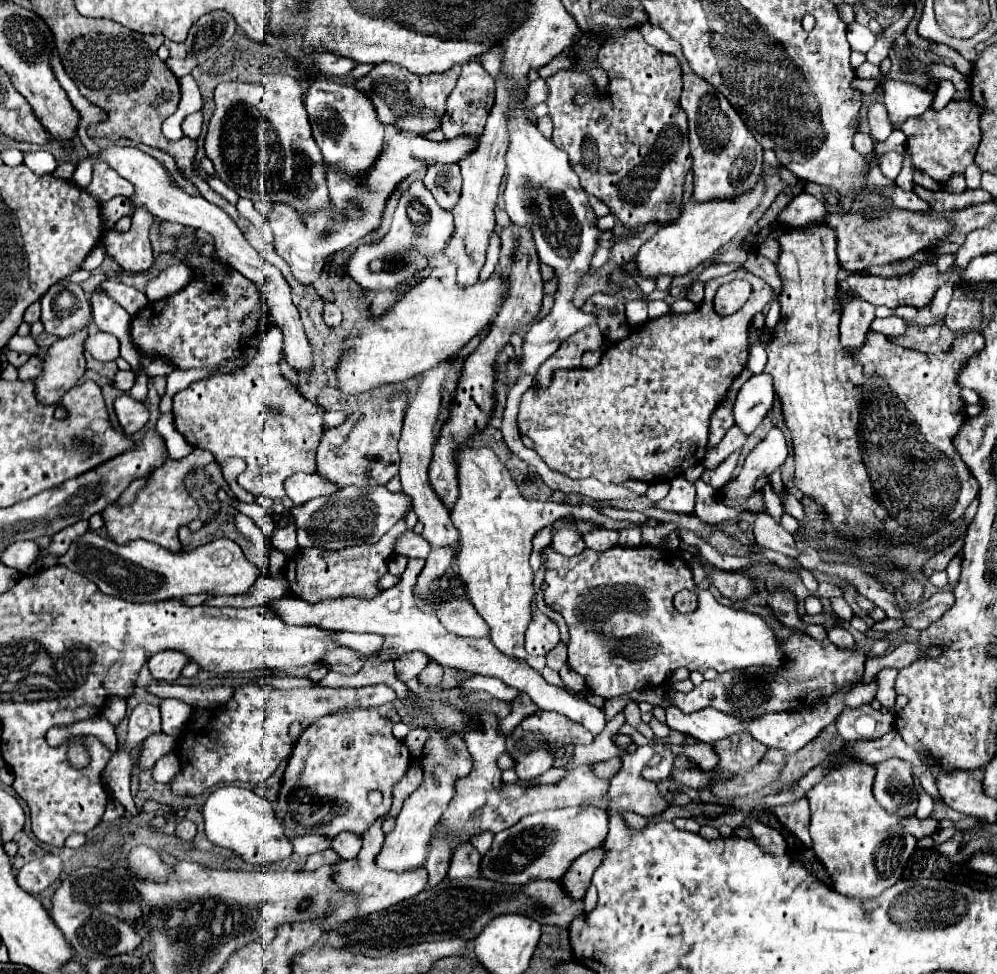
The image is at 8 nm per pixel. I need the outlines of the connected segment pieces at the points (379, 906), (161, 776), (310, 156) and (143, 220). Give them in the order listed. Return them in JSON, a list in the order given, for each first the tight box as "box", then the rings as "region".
[{"box":[332,819,428,915],"region":[[[378,819],[364,835],[362,835],[362,849],[358,853],[358,857],[350,859],[350,861],[338,861],[334,865],[334,873],[332,873],[332,881],[342,887],[344,893],[352,891],[358,897],[358,903],[356,903],[356,911],[360,915],[368,915],[372,911],[382,911],[394,903],[400,903],[404,899],[410,899],[414,897],[416,893],[424,891],[426,883],[428,883],[428,871],[424,871],[424,867],[420,867],[418,871],[410,871],[406,875],[396,875],[394,871],[380,871],[376,869],[374,865],[374,857],[376,853],[380,851],[382,847],[382,841],[384,841],[384,833],[382,833],[382,821],[384,819]]]},{"box":[152,752,180,783],"region":[[[170,752],[156,761],[152,777],[158,783],[170,783],[178,773],[180,773],[180,759],[175,752]]]},{"box":[204,73,330,211],"region":[[[280,73],[280,75],[264,75],[260,83],[242,83],[242,81],[230,81],[230,83],[218,83],[214,91],[214,113],[208,123],[208,133],[204,139],[206,157],[214,163],[216,177],[224,181],[230,189],[234,189],[240,197],[252,199],[252,201],[288,201],[298,211],[308,209],[322,209],[330,207],[328,203],[328,189],[324,179],[324,161],[322,153],[312,139],[308,115],[304,111],[302,103],[302,85],[298,79]]]},{"box":[104,207,154,273],"region":[[[136,207],[132,213],[132,229],[126,233],[120,231],[106,231],[104,249],[106,253],[124,269],[142,273],[148,271],[154,263],[152,247],[148,241],[150,225],[154,223],[154,215],[146,207]]]}]

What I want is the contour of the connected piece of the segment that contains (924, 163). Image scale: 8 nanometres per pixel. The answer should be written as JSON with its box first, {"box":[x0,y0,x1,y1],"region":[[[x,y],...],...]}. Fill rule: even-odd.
{"box":[902,103,980,183],"region":[[[948,103],[942,111],[928,109],[918,119],[908,119],[902,131],[908,137],[908,147],[912,153],[912,163],[916,169],[928,173],[938,183],[948,183],[956,173],[964,173],[968,165],[974,163],[976,149],[980,145],[980,107],[968,103]]]}

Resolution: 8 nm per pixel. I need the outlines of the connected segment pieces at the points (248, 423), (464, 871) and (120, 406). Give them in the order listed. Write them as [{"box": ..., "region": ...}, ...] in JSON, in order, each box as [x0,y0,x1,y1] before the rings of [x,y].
[{"box":[174,327,324,499],"region":[[[278,327],[270,329],[270,333],[264,337],[262,345],[258,347],[258,355],[254,361],[236,373],[218,373],[206,379],[200,379],[180,393],[174,395],[174,425],[184,439],[200,447],[204,451],[210,451],[218,465],[228,461],[230,457],[240,457],[246,461],[246,471],[242,471],[236,481],[242,489],[254,493],[256,497],[266,495],[270,499],[282,499],[284,493],[284,481],[294,473],[316,473],[316,447],[320,443],[320,437],[324,433],[324,407],[318,403],[306,401],[302,395],[292,391],[292,383],[280,375],[278,361],[282,353],[282,331]]]},{"box":[448,843,480,879],"region":[[[462,843],[452,853],[448,875],[452,879],[478,877],[478,867],[480,867],[480,853],[470,843]]]},{"box":[114,393,148,435],"region":[[[126,393],[114,401],[114,411],[116,411],[116,417],[118,417],[126,435],[136,433],[148,421],[146,405],[130,399],[130,395],[126,395]]]}]

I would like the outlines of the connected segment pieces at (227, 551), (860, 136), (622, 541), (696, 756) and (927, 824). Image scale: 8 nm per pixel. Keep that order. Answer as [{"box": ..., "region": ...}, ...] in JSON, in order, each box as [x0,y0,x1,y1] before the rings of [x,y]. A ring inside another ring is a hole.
[{"box":[60,531,260,603],"region":[[[92,531],[70,545],[70,549],[60,557],[60,565],[92,579],[100,591],[132,603],[156,603],[190,593],[246,595],[252,589],[254,579],[260,575],[258,567],[252,565],[244,557],[242,549],[230,539],[216,539],[192,551],[170,553],[160,545],[142,539],[128,545],[116,545]]]},{"box":[854,123,874,155],"region":[[[860,123],[856,125],[856,133],[854,133],[854,149],[856,149],[858,153],[862,153],[862,155],[870,155],[872,149],[874,149],[874,143],[872,143],[870,135],[862,131]]]},{"box":[618,523,642,547],"region":[[[634,523],[626,529],[618,529],[618,545],[626,545],[626,547],[640,547],[642,545],[642,533],[640,527]]]},{"box":[669,743,718,771],"region":[[[669,743],[669,746],[674,757],[678,757],[678,755],[684,753],[686,757],[694,759],[696,763],[700,763],[700,767],[704,767],[704,771],[710,771],[710,769],[714,769],[718,765],[718,753],[708,743],[706,745],[704,743],[698,743],[698,745],[688,745],[688,747]]]},{"box":[902,817,938,839],"region":[[[906,817],[902,819],[902,829],[904,831],[910,831],[916,839],[922,839],[922,837],[928,837],[936,831],[936,825],[938,821],[936,819],[916,819],[916,817]]]}]

